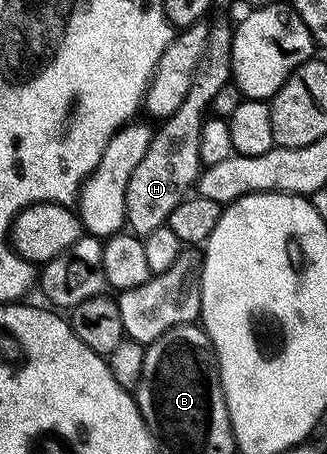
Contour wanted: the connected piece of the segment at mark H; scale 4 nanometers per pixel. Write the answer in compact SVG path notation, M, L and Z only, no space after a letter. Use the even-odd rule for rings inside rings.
M220 21L211 26L210 39L206 43L202 61L198 63L198 71L194 75L190 95L186 95L186 103L182 103L182 107L178 107L178 111L153 132L150 151L146 151L146 159L142 159L138 171L134 171L134 176L130 179L130 191L126 191L127 228L141 239L165 228L171 222L168 220L175 215L176 208L183 203L184 196L191 189L193 192L197 188L204 169L202 127L215 99L233 84L232 56L235 38L233 22Z

